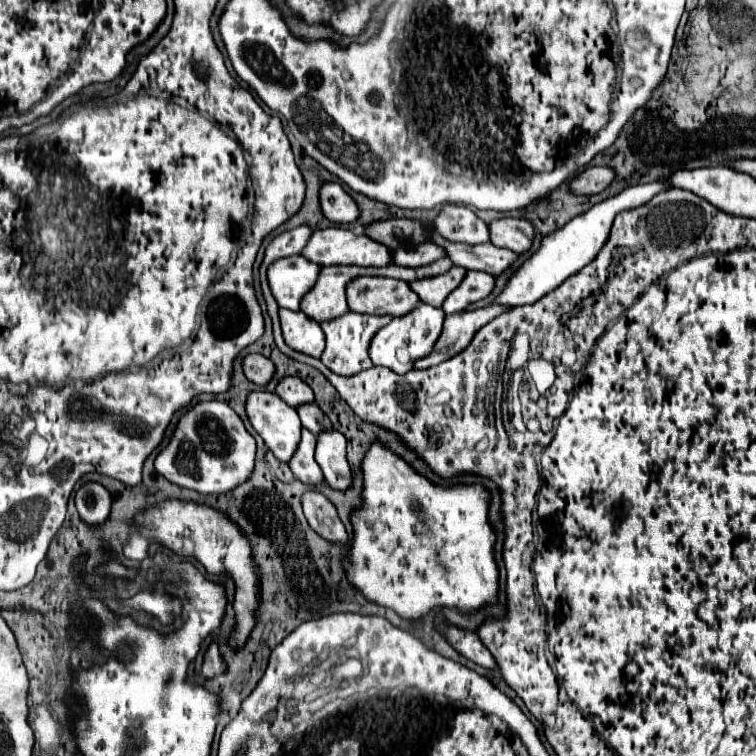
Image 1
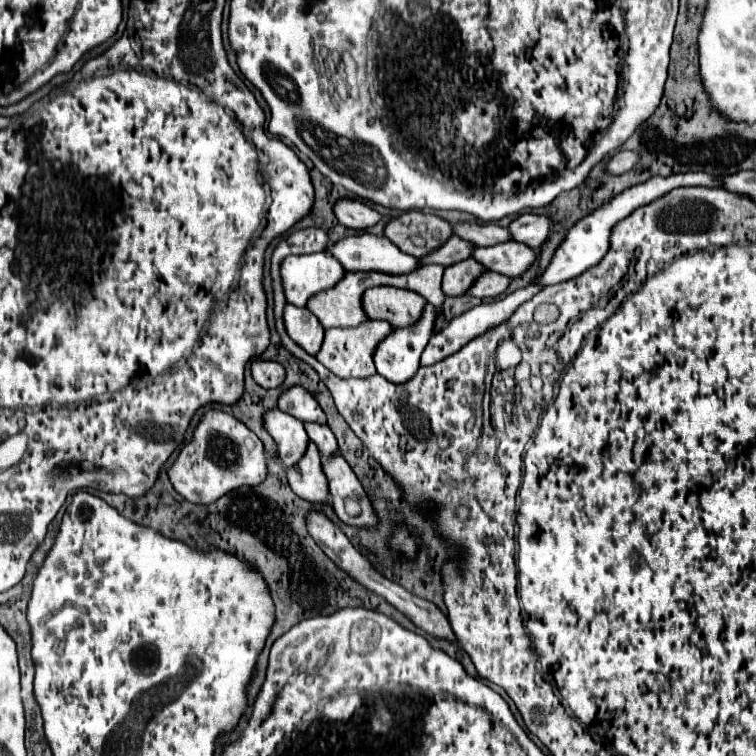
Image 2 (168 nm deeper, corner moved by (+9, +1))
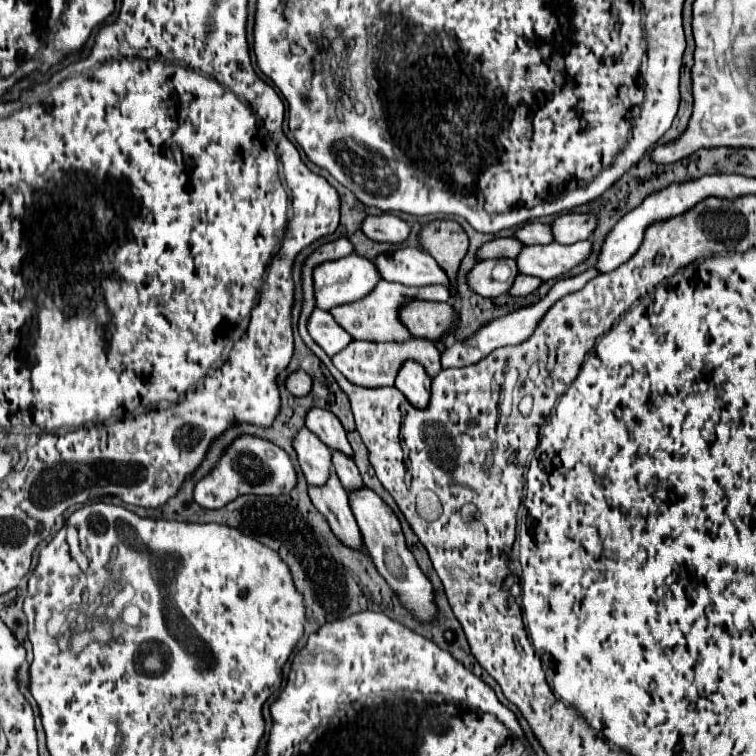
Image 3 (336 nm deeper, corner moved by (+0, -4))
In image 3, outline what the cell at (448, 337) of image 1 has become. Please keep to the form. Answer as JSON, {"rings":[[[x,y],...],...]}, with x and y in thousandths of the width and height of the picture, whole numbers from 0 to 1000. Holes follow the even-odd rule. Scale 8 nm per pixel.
{"rings":[[[774,357],[763,365],[755,365],[755,368],[745,368],[745,370],[737,370],[734,378],[708,402],[702,405],[694,405],[694,407],[687,407],[681,413],[673,413],[663,421],[655,421],[649,423],[647,429],[636,431],[626,444],[620,444],[618,450],[612,452],[599,452],[597,458],[591,458],[586,466],[583,466],[583,487],[599,487],[599,484],[620,484],[623,479],[634,479],[636,474],[642,474],[644,468],[649,468],[655,460],[663,460],[663,458],[681,458],[684,452],[692,452],[694,447],[700,447],[700,442],[705,442],[713,421],[726,410],[726,405],[731,405],[739,394],[745,394],[747,389],[755,389],[761,384],[769,384],[784,365],[790,365],[790,357]]]}

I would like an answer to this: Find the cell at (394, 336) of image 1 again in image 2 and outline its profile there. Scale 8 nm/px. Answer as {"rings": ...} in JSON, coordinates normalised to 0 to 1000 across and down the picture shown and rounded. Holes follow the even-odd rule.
{"rings":[[[563,403],[556,425],[545,433],[521,435],[495,467],[495,480],[500,493],[516,507],[540,507],[556,488],[556,470],[571,446],[577,422],[577,406]]]}

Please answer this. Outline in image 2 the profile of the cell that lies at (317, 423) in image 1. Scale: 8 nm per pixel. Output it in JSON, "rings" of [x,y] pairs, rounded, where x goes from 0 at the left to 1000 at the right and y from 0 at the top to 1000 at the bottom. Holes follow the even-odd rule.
{"rings":[[[405,560],[402,562],[407,570],[407,578],[421,589],[426,607],[437,607],[439,602],[447,599],[447,586],[442,573],[434,567],[434,562],[421,562],[421,560]]]}

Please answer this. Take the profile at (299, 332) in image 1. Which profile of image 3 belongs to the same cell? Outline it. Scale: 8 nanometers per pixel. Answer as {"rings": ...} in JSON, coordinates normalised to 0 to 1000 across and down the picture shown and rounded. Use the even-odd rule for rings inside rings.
{"rings":[[[414,410],[414,415],[409,418],[409,426],[406,426],[406,437],[409,437],[411,447],[430,463],[433,471],[446,468],[464,450],[462,442],[456,442],[456,437],[451,437],[451,431],[446,431],[446,426],[440,426],[440,418],[427,410]]]}

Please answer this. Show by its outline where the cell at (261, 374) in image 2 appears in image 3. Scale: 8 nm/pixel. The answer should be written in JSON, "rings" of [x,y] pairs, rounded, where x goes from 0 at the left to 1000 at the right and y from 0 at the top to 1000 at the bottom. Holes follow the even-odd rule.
{"rings":[[[393,489],[393,492],[385,492],[377,503],[377,513],[388,521],[388,524],[403,524],[409,516],[411,516],[411,500],[401,492],[401,489]]]}

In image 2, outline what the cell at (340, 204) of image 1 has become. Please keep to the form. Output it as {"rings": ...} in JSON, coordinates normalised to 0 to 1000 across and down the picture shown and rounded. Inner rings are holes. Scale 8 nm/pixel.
{"rings":[[[452,263],[442,271],[447,295],[463,303],[487,303],[497,295],[503,295],[505,284],[495,279],[492,274],[481,271],[479,266],[466,266],[466,263]]]}

